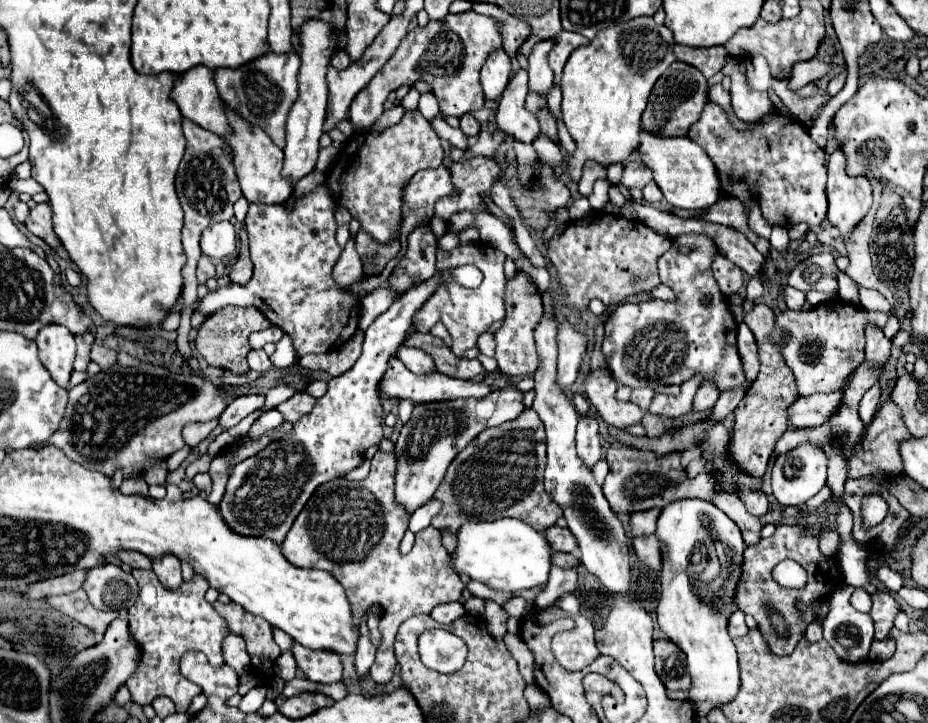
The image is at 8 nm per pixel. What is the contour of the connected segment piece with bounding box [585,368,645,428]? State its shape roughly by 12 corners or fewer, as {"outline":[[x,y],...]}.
{"outline":[[609,370],[587,376],[585,392],[597,414],[615,428],[641,424],[645,412],[615,400]]}

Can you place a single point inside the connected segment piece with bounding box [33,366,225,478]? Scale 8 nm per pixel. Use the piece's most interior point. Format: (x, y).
(111, 420)

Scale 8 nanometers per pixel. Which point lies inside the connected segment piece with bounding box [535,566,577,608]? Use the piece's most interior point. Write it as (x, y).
(561, 581)

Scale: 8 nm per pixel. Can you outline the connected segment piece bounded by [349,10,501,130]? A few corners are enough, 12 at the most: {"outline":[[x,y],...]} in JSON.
{"outline":[[469,10],[411,30],[353,98],[365,130],[427,82],[445,116],[483,108],[497,22]]}

